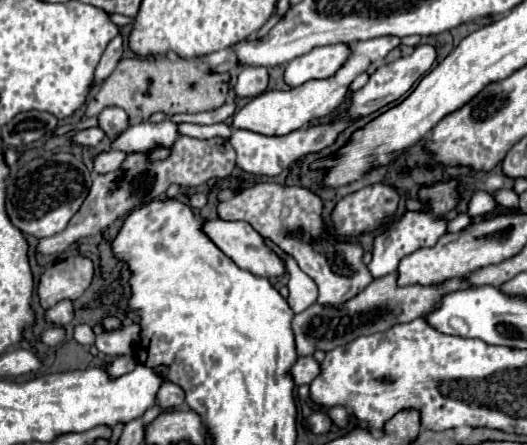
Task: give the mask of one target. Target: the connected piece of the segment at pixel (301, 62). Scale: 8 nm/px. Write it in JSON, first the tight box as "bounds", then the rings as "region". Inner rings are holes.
{"bounds":[284,44,350,86],"region":[[[328,44],[312,48],[308,54],[294,58],[286,66],[284,80],[290,86],[302,86],[308,80],[326,80],[350,58],[348,44]]]}

